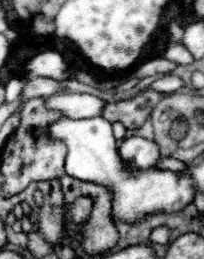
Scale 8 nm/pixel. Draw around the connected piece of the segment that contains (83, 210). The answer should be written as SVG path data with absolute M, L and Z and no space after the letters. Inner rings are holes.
M80 197L74 201L74 205L70 207L70 217L74 223L82 223L92 211L92 199L90 197Z

